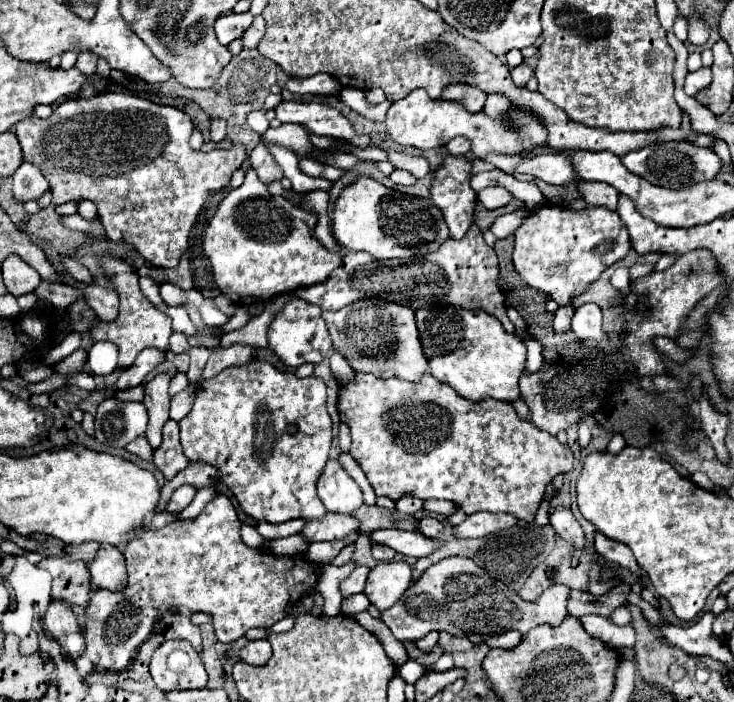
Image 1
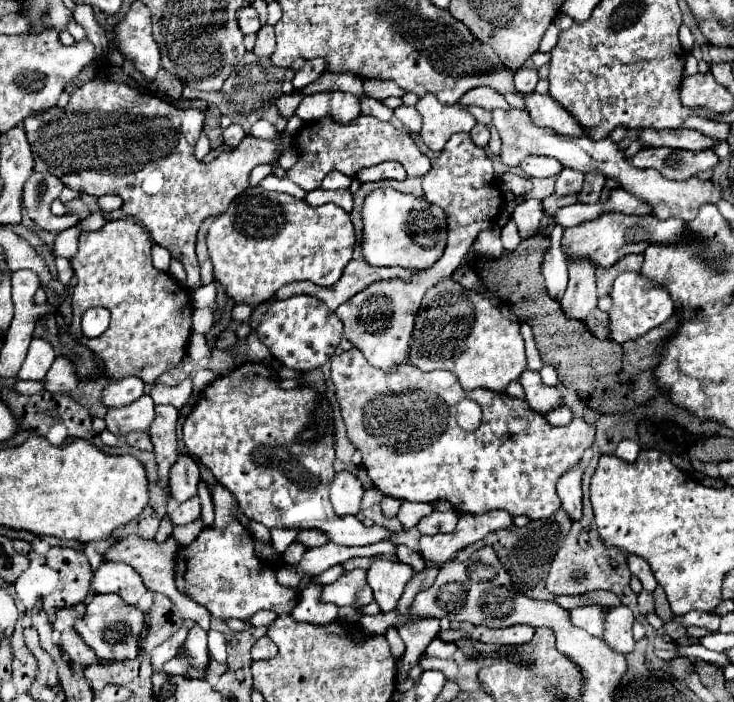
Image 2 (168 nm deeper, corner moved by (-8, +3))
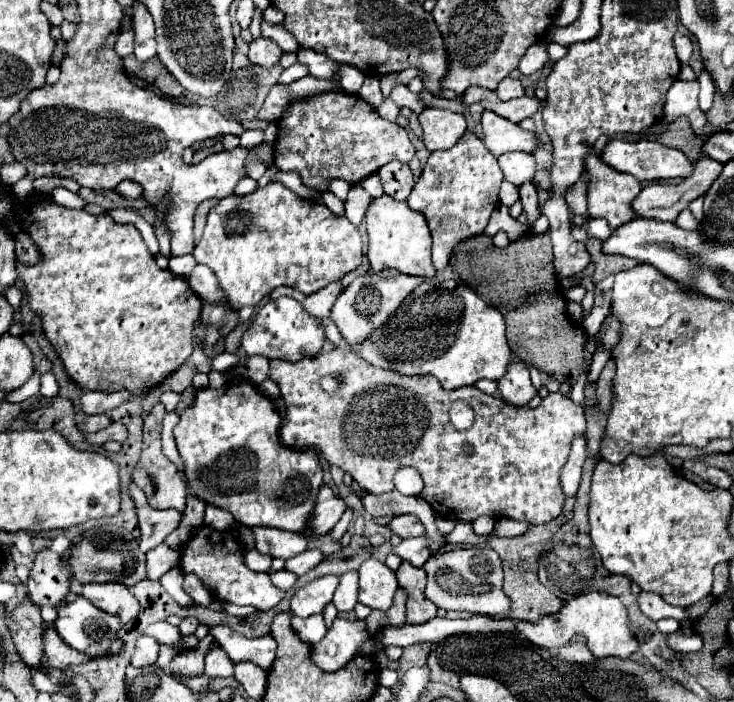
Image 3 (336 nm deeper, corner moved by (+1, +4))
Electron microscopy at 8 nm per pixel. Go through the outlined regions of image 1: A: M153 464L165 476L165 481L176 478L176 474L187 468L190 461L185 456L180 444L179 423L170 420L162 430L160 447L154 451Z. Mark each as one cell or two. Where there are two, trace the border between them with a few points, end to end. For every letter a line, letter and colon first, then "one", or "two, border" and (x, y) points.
A: one

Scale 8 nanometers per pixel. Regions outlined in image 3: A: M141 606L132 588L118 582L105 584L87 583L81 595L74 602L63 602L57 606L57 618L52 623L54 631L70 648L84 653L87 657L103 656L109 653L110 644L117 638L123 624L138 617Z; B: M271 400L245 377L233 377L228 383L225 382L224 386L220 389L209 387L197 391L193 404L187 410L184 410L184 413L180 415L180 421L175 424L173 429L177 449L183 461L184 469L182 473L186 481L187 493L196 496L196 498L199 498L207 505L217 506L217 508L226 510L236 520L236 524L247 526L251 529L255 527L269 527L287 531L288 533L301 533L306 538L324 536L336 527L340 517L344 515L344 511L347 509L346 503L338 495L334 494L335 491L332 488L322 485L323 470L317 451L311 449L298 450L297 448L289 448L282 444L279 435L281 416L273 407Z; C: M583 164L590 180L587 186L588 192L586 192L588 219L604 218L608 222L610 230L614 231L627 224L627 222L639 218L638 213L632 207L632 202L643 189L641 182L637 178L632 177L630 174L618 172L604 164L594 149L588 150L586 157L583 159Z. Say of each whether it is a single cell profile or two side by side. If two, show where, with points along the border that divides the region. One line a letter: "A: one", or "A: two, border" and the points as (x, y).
A: two, border (80, 595), (86, 597), (103, 611), (114, 615), (122, 624)
B: two, border (322, 486), (318, 489), (306, 526), (301, 532)
C: one

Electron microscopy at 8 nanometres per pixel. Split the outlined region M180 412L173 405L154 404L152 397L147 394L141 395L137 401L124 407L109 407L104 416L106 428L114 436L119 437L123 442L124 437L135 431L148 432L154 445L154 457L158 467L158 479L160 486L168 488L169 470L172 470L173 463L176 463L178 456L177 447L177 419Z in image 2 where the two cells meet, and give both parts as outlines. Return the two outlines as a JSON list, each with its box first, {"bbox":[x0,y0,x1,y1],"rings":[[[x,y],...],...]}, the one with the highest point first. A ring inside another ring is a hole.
[{"bbox":[104,394,154,442],"rings":[[[147,394],[141,395],[137,401],[124,407],[109,407],[104,416],[106,428],[123,442],[124,437],[135,431],[149,432],[154,420],[154,402]]]},{"bbox":[148,404,180,488],"rings":[[[154,404],[154,420],[148,435],[154,445],[154,457],[158,467],[160,486],[168,488],[169,470],[176,463],[177,447],[177,419],[180,412],[173,405]]]}]

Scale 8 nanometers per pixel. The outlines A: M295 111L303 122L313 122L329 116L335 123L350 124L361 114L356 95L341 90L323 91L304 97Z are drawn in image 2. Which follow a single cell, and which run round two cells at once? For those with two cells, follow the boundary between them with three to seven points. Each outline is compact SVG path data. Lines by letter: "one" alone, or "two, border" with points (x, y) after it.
A: one

